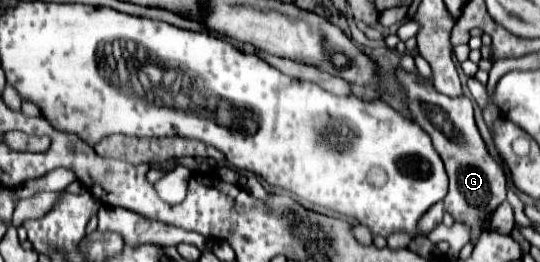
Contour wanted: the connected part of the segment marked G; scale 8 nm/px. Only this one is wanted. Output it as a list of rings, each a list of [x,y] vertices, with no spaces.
[[[406,70],[396,72],[396,80],[406,92],[406,108],[412,120],[432,138],[434,150],[440,154],[446,174],[450,178],[450,188],[444,198],[444,208],[454,216],[456,222],[466,222],[472,226],[472,238],[480,236],[480,220],[488,218],[506,200],[506,178],[496,160],[488,154],[480,132],[474,124],[474,106],[466,96],[450,98],[440,94],[428,78],[410,74]]]

